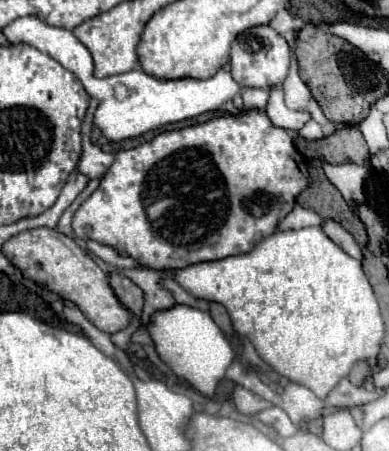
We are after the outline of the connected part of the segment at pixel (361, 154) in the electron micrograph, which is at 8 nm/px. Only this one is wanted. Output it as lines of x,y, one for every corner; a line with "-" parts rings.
346,125
332,133
330,137
318,139
318,141
306,141
304,137
298,137
296,147
300,153
310,155
310,157
320,157
326,159
328,163
358,163
364,165
370,161
370,151
368,145
360,133
358,127

